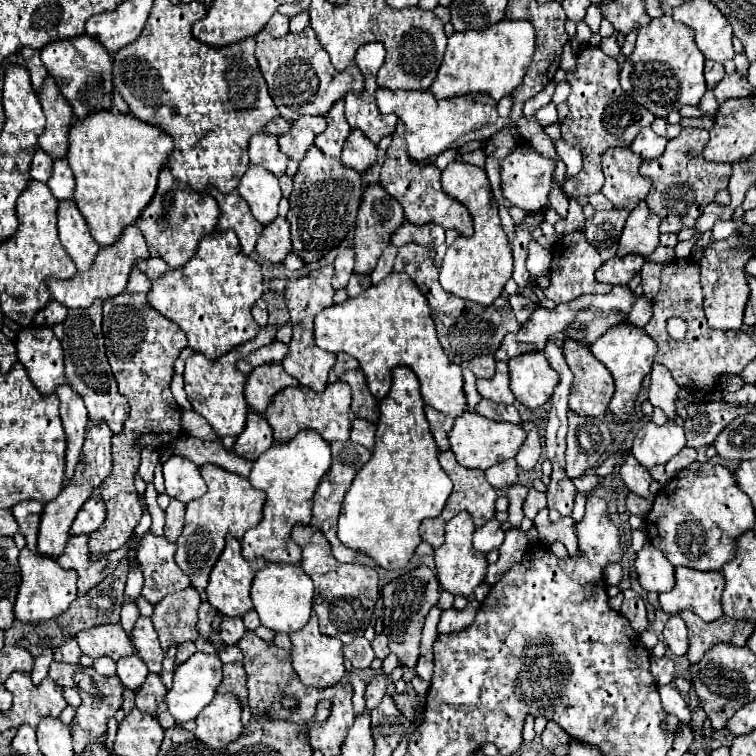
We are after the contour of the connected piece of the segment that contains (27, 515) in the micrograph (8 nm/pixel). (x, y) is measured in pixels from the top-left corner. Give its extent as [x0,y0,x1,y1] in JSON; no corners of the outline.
[12,501,42,551]

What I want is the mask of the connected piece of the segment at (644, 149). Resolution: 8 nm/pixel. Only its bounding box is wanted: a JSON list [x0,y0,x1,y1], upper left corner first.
[630,127,668,159]

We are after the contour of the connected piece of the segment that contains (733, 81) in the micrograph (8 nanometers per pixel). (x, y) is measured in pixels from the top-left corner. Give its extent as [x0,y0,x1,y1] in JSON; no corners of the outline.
[712,73,754,105]

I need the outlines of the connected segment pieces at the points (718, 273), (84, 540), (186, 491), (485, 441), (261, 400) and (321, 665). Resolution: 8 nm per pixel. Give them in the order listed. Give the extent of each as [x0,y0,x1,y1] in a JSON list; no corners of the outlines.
[[700,237,750,329],[56,535,128,595],[164,455,206,503],[448,413,526,469],[244,363,298,413],[290,615,346,687]]

